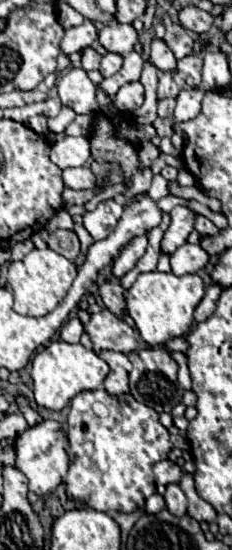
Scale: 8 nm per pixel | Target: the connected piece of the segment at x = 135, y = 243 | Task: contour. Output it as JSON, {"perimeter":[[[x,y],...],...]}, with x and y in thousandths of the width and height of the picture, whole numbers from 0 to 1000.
{"perimeter":[[[634,425],[573,433],[573,436],[530,451],[522,465],[496,473],[496,480],[487,480],[487,498],[496,498],[504,505],[539,502],[539,498],[591,480],[591,473],[625,462],[625,455],[634,455]]]}

